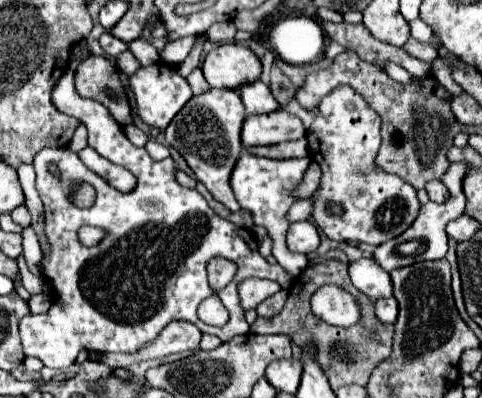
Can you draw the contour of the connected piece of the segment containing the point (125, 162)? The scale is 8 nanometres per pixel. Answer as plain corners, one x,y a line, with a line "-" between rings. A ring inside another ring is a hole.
68,70
60,78
58,86
52,92
52,100
60,112
66,112
68,116
78,118
88,128
88,146
94,148
100,156
104,156
112,164
118,164
118,166
130,170
138,178
138,186
128,194
118,192
104,178
100,178
96,172
90,172
90,168
86,168
80,162
78,154
72,152
70,148
56,148
56,150
44,148
36,154
36,158
34,158
36,190
44,202
44,208
46,208
46,236
52,244
52,254
42,260
42,272
54,288
54,302
46,314
40,314
40,316
28,314
20,320
20,338
22,338
24,354
42,360
44,366
48,366
48,368
66,370
68,366
74,364
80,348
96,350
96,352
122,352
122,354
124,352
140,352
140,348
146,348
148,342
156,340
156,336
162,332
162,328
166,328
174,320
192,322
202,332
214,334
222,342
228,342
234,336
246,334
250,326
248,326
248,322
244,318
244,310
240,306
238,284
246,278
272,278
286,288
288,276
282,270
282,266
268,264
260,256
258,244
256,244
258,240
250,234
250,230
240,228
240,226
220,218
196,190
180,186
176,180
178,164
172,158
166,158
160,162
152,160
144,148
134,146
126,138
122,126
110,116
110,112
104,106
100,106
94,100
80,98
74,88
74,82
72,82
72,70
-
52,164
58,166
58,174
48,172
48,166
52,166
-
74,180
88,182
96,188
94,206
76,208
68,202
68,188
-
84,224
106,228
108,236
104,238
104,242
100,242
94,248
82,246
78,242
76,234
78,234
78,228
-
212,256
224,256
224,258
238,264
238,272
236,272
234,280
218,292
214,292
210,288
208,278
206,278
206,264
-
212,294
216,294
222,300
224,308
230,312
230,320
220,328
200,322
200,318
196,314
198,304

